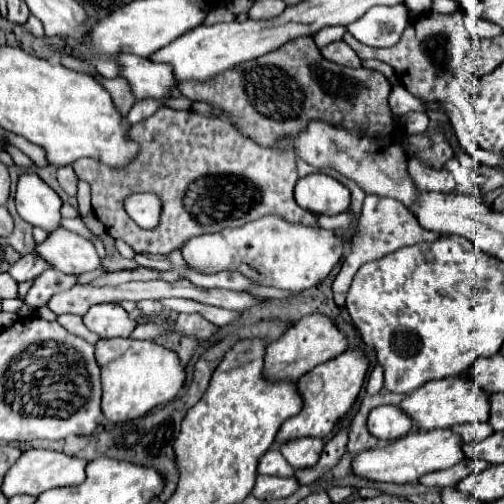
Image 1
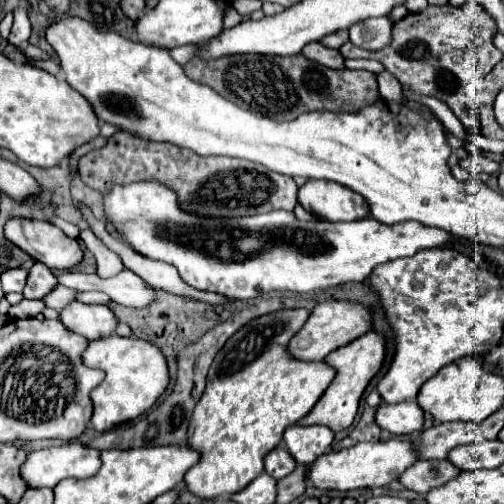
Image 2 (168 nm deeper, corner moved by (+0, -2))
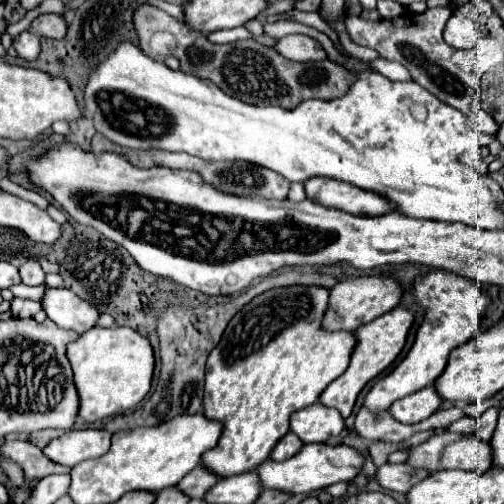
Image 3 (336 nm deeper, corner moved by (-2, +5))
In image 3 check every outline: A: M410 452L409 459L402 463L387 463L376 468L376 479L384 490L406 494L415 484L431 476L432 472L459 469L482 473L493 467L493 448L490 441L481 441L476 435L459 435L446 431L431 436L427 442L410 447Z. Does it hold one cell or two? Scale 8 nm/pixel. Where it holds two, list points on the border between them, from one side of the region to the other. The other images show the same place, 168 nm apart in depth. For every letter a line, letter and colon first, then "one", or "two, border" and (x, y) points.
A: two, border (405, 462), (425, 467), (431, 472)

